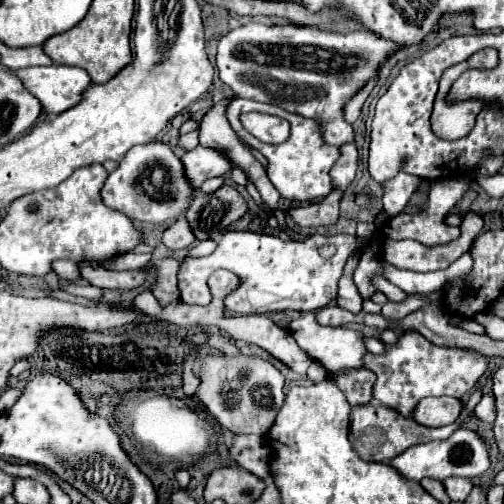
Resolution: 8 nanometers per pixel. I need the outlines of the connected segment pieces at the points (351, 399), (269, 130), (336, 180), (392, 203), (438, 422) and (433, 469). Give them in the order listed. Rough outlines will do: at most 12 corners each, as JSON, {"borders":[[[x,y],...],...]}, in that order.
{"borders":[[[368,369],[328,375],[352,407],[370,403],[376,375]],[[246,113],[240,121],[256,139],[282,143],[290,125],[262,113]],[[354,143],[340,147],[330,169],[332,185],[344,191],[358,165]],[[399,172],[382,183],[382,203],[390,217],[408,205],[422,183]],[[426,397],[412,419],[426,427],[456,421],[462,403],[454,397]],[[460,427],[392,459],[406,479],[480,477],[490,467],[478,431]]]}

